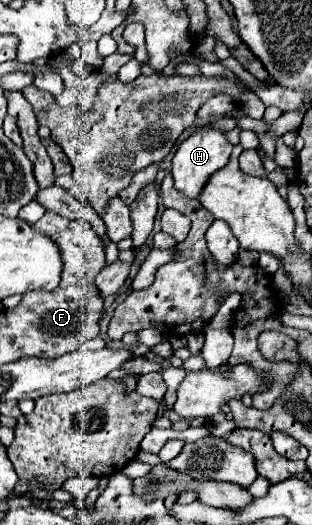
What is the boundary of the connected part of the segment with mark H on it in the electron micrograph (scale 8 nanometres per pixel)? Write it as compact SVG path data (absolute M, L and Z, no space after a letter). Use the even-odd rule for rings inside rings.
M206 130L206 132L196 132L192 136L188 136L176 150L174 158L172 158L172 176L174 176L174 188L178 192L182 192L188 200L198 200L200 198L200 190L206 186L208 178L224 168L230 160L232 154L232 144L224 138L222 132L218 130Z

